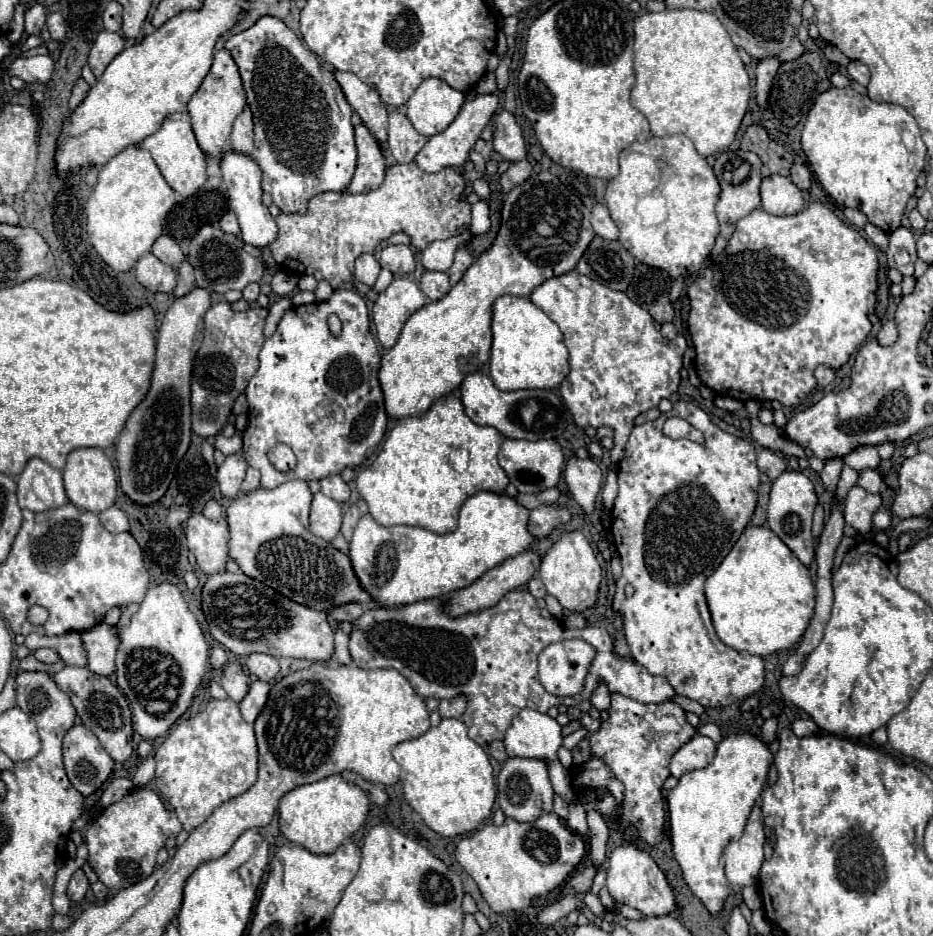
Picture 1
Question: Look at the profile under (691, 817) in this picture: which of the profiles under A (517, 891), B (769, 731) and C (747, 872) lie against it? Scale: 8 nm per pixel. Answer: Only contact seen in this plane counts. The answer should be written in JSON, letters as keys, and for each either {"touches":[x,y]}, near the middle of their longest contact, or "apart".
{"A":"apart","B":{"touches":[763,742]},"C":{"touches":[734,840]}}

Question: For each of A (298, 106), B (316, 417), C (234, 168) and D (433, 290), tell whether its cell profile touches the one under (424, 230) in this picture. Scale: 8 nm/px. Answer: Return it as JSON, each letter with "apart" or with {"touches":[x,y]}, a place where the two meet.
{"A":{"touches":[309,199]},"B":{"touches":[341,287]},"C":{"touches":[277,233]},"D":"apart"}

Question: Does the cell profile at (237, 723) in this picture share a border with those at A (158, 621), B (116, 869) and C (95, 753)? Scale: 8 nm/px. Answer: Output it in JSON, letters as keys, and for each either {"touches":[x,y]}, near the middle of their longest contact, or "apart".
{"A":{"touches":[171,727]},"B":{"touches":[174,811]},"C":"apart"}

